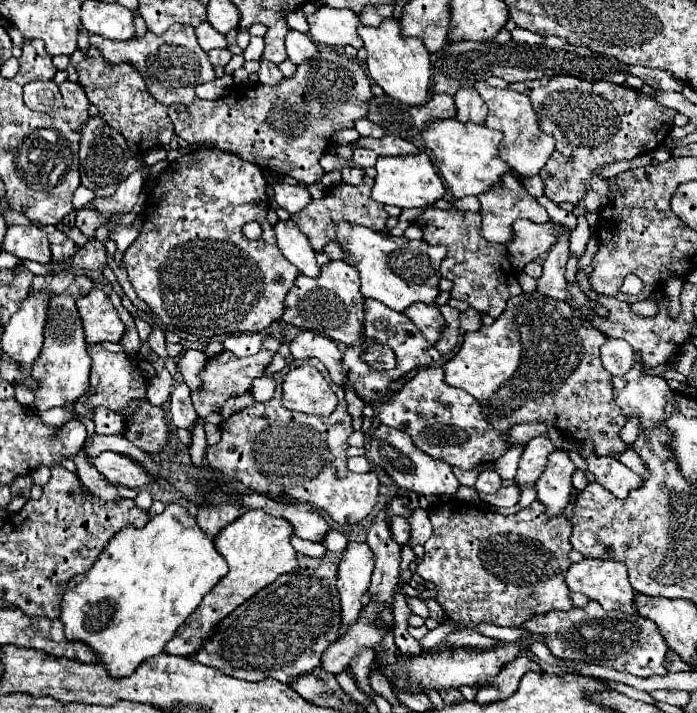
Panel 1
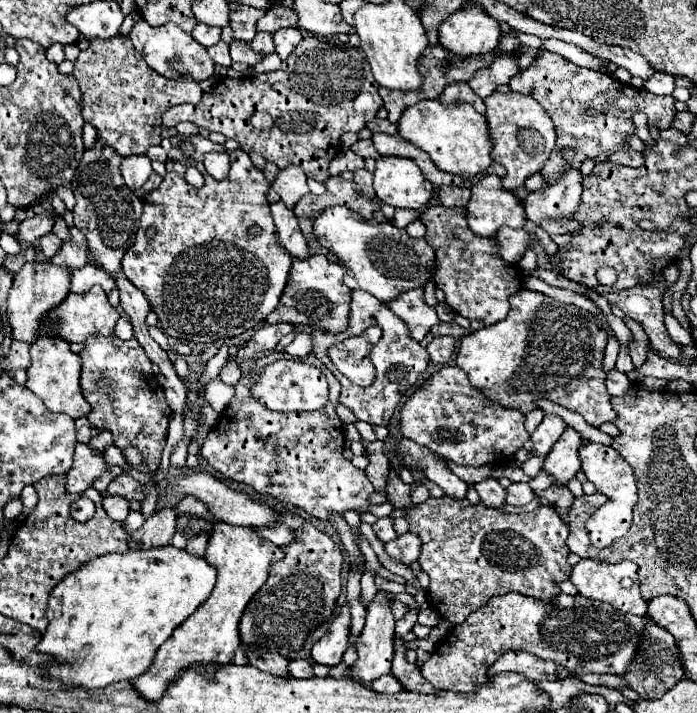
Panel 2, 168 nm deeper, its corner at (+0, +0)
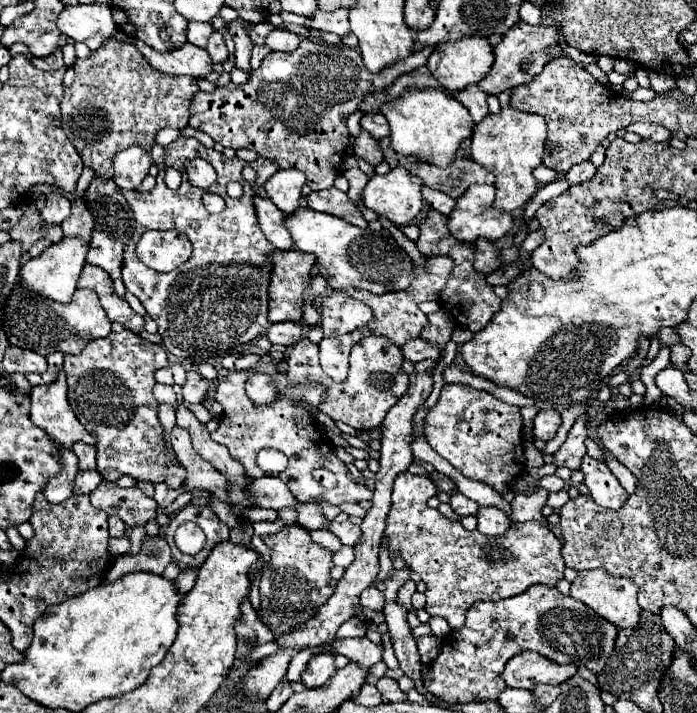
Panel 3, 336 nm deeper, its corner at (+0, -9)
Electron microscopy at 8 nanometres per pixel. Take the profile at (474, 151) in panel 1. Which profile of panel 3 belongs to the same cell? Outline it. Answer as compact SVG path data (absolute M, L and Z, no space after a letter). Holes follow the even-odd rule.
M405 90L399 100L387 102L381 112L391 126L389 138L395 152L403 156L415 156L433 166L449 166L455 160L455 152L459 150L461 142L471 138L475 126L469 110L461 102L445 92L435 90Z

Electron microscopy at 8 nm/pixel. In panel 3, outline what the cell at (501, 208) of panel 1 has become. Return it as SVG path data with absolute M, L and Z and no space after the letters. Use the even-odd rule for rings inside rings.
M489 184L469 186L463 198L457 200L449 216L449 230L461 242L475 242L477 238L499 240L513 228L513 216L493 206L495 188Z

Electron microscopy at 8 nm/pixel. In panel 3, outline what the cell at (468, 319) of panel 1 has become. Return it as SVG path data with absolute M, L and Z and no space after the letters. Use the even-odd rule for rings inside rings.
M415 338L415 340L407 342L407 346L403 346L401 350L403 350L405 360L411 360L411 362L421 362L427 358L431 358L433 362L439 362L439 358L441 358L439 346L429 340L423 340L423 338Z

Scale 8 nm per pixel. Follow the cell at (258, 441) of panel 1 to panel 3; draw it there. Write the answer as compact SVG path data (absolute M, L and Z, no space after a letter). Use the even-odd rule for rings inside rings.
M261 362L255 370L267 370L277 384L277 390L281 394L279 400L275 400L275 406L255 406L247 396L245 396L245 382L247 378L253 374L253 370L241 370L241 372L229 372L217 392L215 398L223 404L223 416L221 416L221 424L219 428L211 434L211 438L223 446L227 446L231 458L235 458L237 462L243 464L245 468L245 476L247 478L263 478L265 472L255 464L255 456L259 450L263 448L277 448L281 450L287 458L289 458L289 466L285 472L281 474L273 474L277 478L281 478L289 490L293 492L293 496L299 502L327 502L331 506L341 506L345 502L353 502L359 504L361 500L371 500L373 492L365 486L359 484L351 478L349 468L335 456L335 446L333 442L325 436L323 430L319 430L315 416L311 410L301 406L295 406L295 399L302 399L309 404L309 408L317 408L325 399L326 391L320 384L310 384L301 386L291 386L287 383L286 373L280 373L277 370L278 362ZM315 468L327 468L337 476L337 486L333 490L323 488L315 478L313 478L313 470Z

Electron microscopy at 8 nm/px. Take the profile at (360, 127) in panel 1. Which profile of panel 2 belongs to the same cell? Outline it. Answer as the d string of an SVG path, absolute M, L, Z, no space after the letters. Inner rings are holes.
M375 117L373 121L369 121L367 127L371 131L381 131L381 133L389 133L389 135L395 135L397 133L397 127L393 123L389 123L387 119L379 119L379 117Z

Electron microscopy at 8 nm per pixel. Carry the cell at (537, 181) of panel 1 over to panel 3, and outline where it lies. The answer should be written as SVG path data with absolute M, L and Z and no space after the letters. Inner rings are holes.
M537 166L535 170L533 170L533 176L535 176L535 180L541 184L541 186L545 186L545 184L551 184L553 180L557 180L559 176L555 174L555 170L551 170L551 168L547 168L547 166Z

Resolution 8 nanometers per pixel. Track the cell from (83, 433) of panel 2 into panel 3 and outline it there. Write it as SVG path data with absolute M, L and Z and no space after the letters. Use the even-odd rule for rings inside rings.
M75 442L73 446L73 452L77 454L79 458L79 468L95 468L95 448L89 446L89 444L83 444L83 442Z

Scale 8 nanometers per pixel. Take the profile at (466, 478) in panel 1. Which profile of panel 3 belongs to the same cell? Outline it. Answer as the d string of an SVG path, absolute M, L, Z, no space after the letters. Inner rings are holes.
M554 475L544 476L539 480L539 486L547 489L549 492L557 492L564 488L564 481Z

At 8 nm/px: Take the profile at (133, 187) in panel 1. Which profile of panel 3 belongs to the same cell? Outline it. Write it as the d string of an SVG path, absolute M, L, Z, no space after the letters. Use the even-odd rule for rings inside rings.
M139 146L121 150L113 158L113 166L115 166L113 180L121 190L137 190L137 186L147 176L151 164L153 164L151 156L143 150L139 150Z

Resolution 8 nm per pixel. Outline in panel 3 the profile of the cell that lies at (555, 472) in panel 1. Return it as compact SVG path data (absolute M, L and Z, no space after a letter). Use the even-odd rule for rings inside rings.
M579 416L573 424L573 428L567 434L565 444L553 454L553 464L555 466L565 466L569 470L579 470L581 458L585 456L585 444L583 440L587 438L587 416Z

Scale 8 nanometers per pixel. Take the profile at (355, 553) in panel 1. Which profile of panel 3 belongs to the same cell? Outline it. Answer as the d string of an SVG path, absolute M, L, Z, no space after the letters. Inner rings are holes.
M319 652L319 654L313 654L313 658L309 660L307 670L303 672L303 682L309 688L319 688L327 680L331 680L335 672L337 672L335 656L331 656L331 652Z

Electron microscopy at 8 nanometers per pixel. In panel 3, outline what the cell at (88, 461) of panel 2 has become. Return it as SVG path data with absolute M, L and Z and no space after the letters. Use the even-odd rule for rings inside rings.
M63 450L63 470L57 478L51 478L51 482L47 482L43 494L51 504L61 504L67 498L73 496L73 482L75 476L79 474L79 466L77 466L77 456L73 450Z

